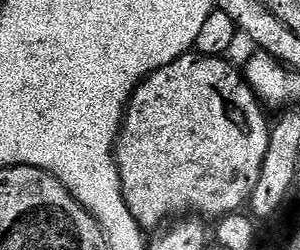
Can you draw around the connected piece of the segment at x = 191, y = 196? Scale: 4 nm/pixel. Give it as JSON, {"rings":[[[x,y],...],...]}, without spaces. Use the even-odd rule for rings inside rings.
{"rings":[[[190,51],[184,53],[179,59],[175,59],[167,67],[163,67],[145,78],[133,92],[133,98],[129,100],[128,108],[125,111],[125,119],[121,122],[121,132],[117,135],[115,156],[117,174],[123,187],[123,199],[127,203],[127,211],[131,211],[131,215],[135,215],[142,230],[150,231],[149,229],[157,228],[160,230],[170,219],[188,214],[185,213],[188,209],[194,209],[197,213],[206,213],[207,216],[213,217],[212,219],[220,219],[229,213],[244,210],[248,206],[249,196],[255,191],[255,183],[259,183],[259,171],[263,171],[263,155],[267,155],[271,121],[270,118],[265,118],[266,110],[253,94],[253,89],[246,81],[244,72],[238,66],[236,69],[235,66],[228,65],[227,62],[225,57],[205,57],[199,52]]]}

